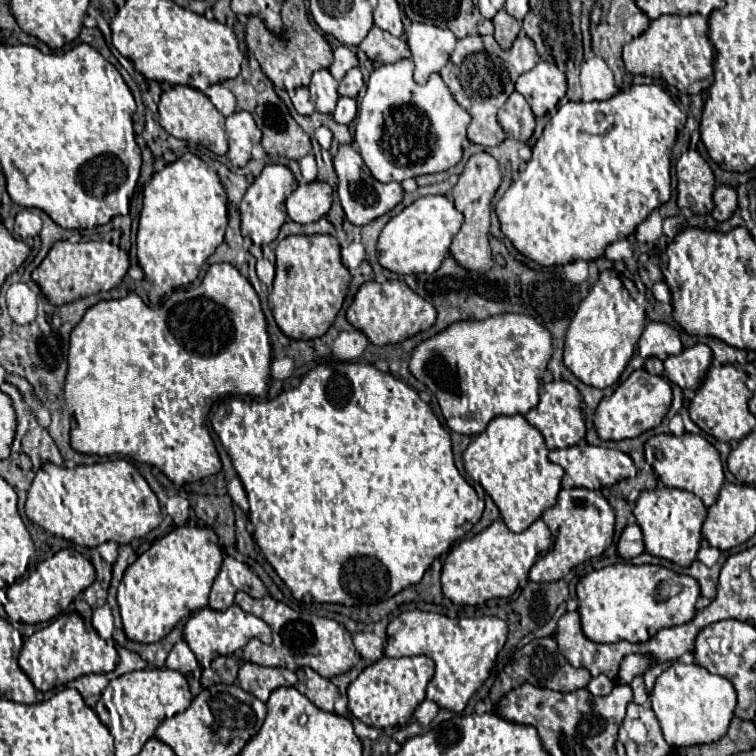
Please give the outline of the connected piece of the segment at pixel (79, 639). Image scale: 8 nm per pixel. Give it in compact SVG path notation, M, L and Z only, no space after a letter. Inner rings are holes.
M79 613L59 615L49 627L33 633L23 643L23 649L19 653L19 667L39 691L49 691L55 685L65 685L81 675L109 673L117 667L117 663L119 655L115 647L107 647L107 641L103 641ZM51 675L55 679L51 679Z

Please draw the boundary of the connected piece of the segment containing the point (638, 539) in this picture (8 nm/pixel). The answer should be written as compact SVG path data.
M639 525L625 527L625 531L619 537L617 549L619 549L619 555L623 559L633 559L633 557L637 557L637 555L641 555L645 551L645 547L643 547L643 535L641 535Z

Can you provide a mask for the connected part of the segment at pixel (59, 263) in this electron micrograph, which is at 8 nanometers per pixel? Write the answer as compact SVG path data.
M57 241L41 265L33 271L33 281L39 285L51 305L71 303L79 297L109 291L117 287L129 269L129 257L123 249L107 241Z

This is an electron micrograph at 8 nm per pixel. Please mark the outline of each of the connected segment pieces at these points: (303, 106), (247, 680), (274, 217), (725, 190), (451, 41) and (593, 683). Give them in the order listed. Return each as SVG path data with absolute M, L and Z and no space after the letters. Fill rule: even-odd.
M299 87L295 91L295 95L291 97L291 101L293 101L299 115L313 115L315 113L315 105L309 99L309 89L307 87Z
M243 663L239 669L239 685L253 697L267 701L271 691L277 687L297 685L297 675L281 667L263 667L257 663Z
M275 163L275 165L267 165L261 171L261 175L247 189L247 193L241 201L241 233L243 233L243 237L249 237L253 241L253 245L267 245L277 237L281 225L287 219L285 201L295 187L293 183L295 183L295 177L289 171L289 167Z
M725 185L717 187L713 191L713 201L715 201L713 217L717 221L727 221L735 213L735 209L737 209L737 193L731 187L725 187Z
M413 23L409 27L407 43L415 63L415 81L419 85L427 83L431 73L441 71L455 49L455 41L457 39L449 29L425 23Z
M597 675L597 677L593 677L593 679L589 681L587 691L589 691L591 695L609 695L613 687L615 687L615 683L609 681L605 675Z

